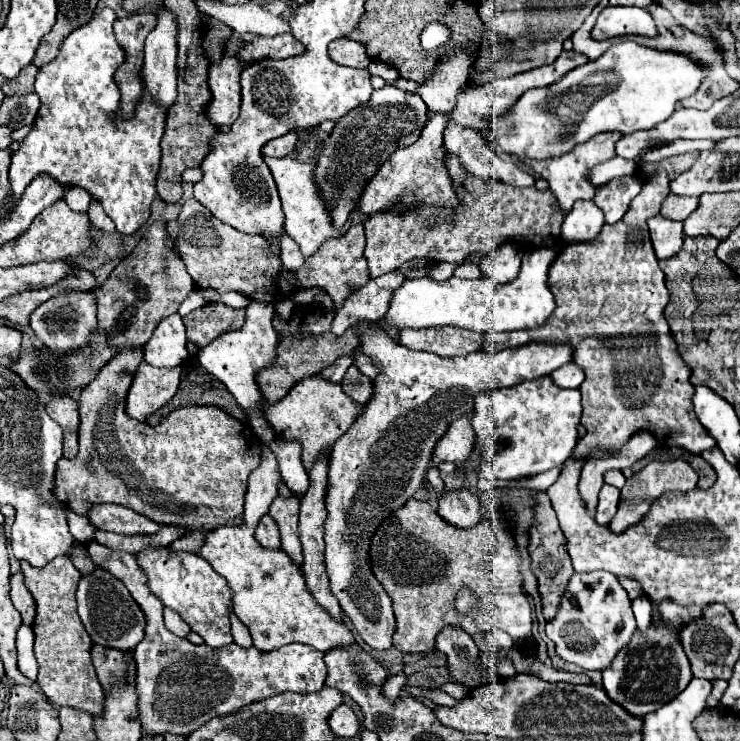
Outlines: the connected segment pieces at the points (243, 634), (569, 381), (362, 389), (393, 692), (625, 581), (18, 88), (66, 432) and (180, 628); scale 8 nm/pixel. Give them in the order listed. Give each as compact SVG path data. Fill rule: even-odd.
M233 611L230 612L230 621L231 634L235 644L239 644L239 646L243 646L243 648L249 648L249 646L251 646L251 634L249 634L249 630L237 620L237 616Z
M567 362L565 366L553 370L549 374L549 378L555 382L555 386L561 386L561 388L579 388L585 376L583 376L581 368L575 362Z
M351 366L345 374L345 378L341 380L341 386L343 386L343 392L347 396L351 396L357 404L365 404L373 392L373 382L369 376L361 374L361 370L357 370L357 366Z
M399 672L398 674L389 677L383 686L385 697L391 701L396 700L403 684L405 684L405 674L403 672Z
M619 578L619 582L621 582L621 586L627 590L627 594L629 594L631 600L635 600L635 598L641 596L641 586L639 586L639 582L635 582L635 580L631 580L631 578Z
M29 64L25 68L21 68L19 76L13 80L7 80L7 84L1 86L5 96L25 96L29 92L33 92L33 82L37 76L37 66Z
M53 394L47 402L47 414L63 428L63 456L73 458L77 454L79 430L77 400L73 400L69 394Z
M165 608L165 626L167 626L175 636L183 636L183 638L191 632L191 628L183 622L183 618L181 618L175 610L171 610L171 608Z

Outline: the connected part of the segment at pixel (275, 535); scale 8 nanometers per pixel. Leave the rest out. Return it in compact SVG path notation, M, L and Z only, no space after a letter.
M265 514L261 518L261 522L255 530L255 538L265 548L277 548L279 546L279 530L277 530L277 524L273 522L273 518L269 514Z

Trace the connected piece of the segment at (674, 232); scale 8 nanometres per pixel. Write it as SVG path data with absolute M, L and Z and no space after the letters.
M653 216L647 220L647 224L651 232L651 242L659 260L671 258L681 250L683 238L685 238L681 222L673 222L663 216Z

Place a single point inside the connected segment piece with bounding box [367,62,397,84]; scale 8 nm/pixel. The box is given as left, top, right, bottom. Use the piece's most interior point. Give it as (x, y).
(385, 71)

